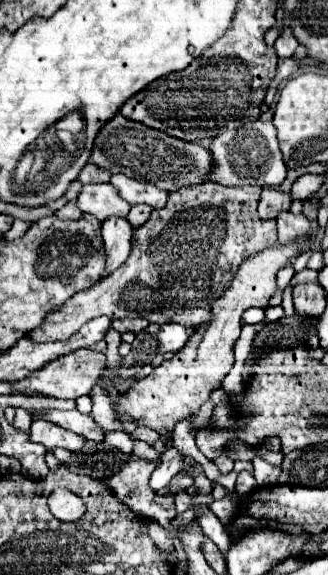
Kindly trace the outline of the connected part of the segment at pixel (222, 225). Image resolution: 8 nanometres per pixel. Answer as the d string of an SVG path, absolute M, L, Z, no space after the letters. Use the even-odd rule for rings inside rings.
M204 183L204 185L200 185L200 187L184 187L184 189L180 189L180 191L170 193L170 195L168 195L168 201L174 203L174 205L180 203L180 205L186 207L186 209L182 209L182 207L176 207L176 209L174 209L174 205L166 205L166 207L162 207L162 209L154 209L152 215L150 215L150 219L148 219L144 225L140 225L140 227L134 229L134 235L132 235L132 251L130 251L130 257L126 259L126 263L120 265L114 273L102 277L94 287L84 289L84 291L78 291L70 301L66 301L66 303L62 305L62 309L52 311L52 313L44 319L42 327L36 327L34 331L30 331L28 337L30 337L30 339L36 339L38 343L56 341L56 339L68 339L68 337L70 337L74 331L78 331L78 327L82 327L86 321L96 319L96 317L102 317L102 315L106 315L106 317L110 317L110 319L144 317L144 319L148 319L150 323L188 323L186 327L194 327L194 329L196 329L198 325L206 323L206 319L210 319L210 303L214 303L214 299L228 287L228 283L230 283L230 279L232 279L232 275L234 275L234 267L236 267L246 255L252 255L254 251L260 251L262 247L270 247L270 245L274 245L276 239L278 239L278 237L276 237L276 219L260 219L258 213L256 213L258 199L260 199L260 191L262 191L262 189L260 189L258 185L224 187L224 185L218 185L218 183ZM226 205L230 205L230 207L232 207L232 205L238 205L238 209L232 211L232 209L226 209Z

